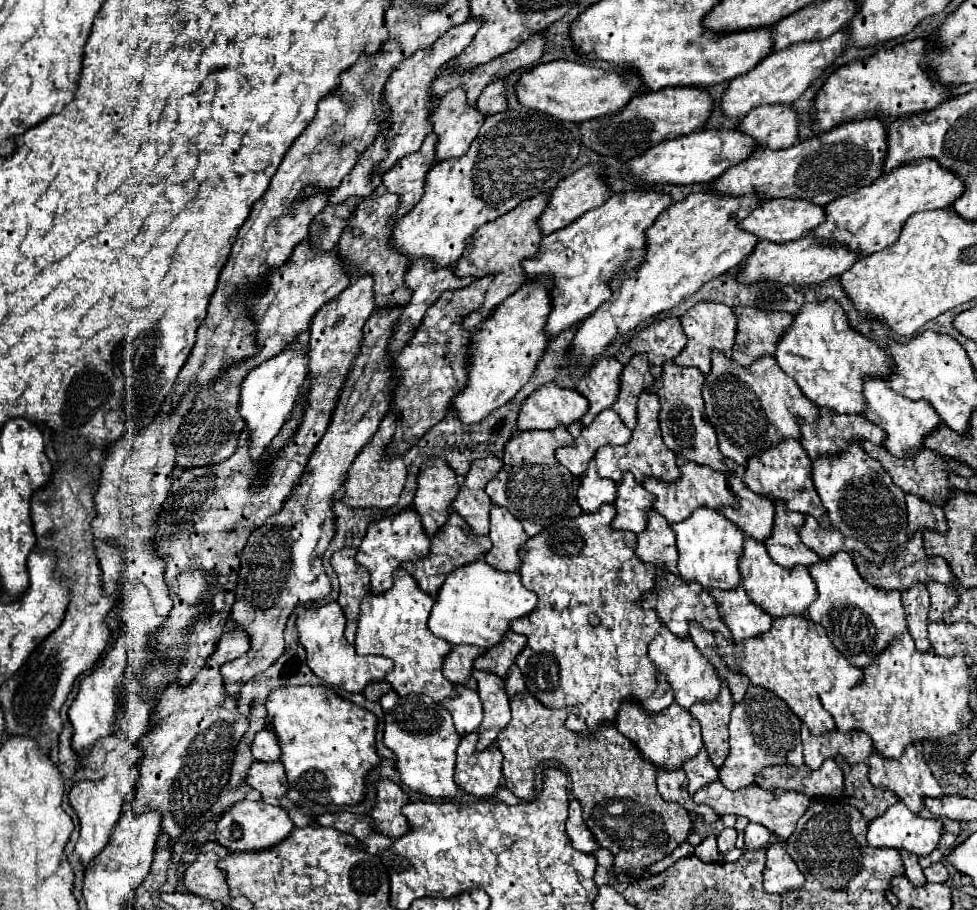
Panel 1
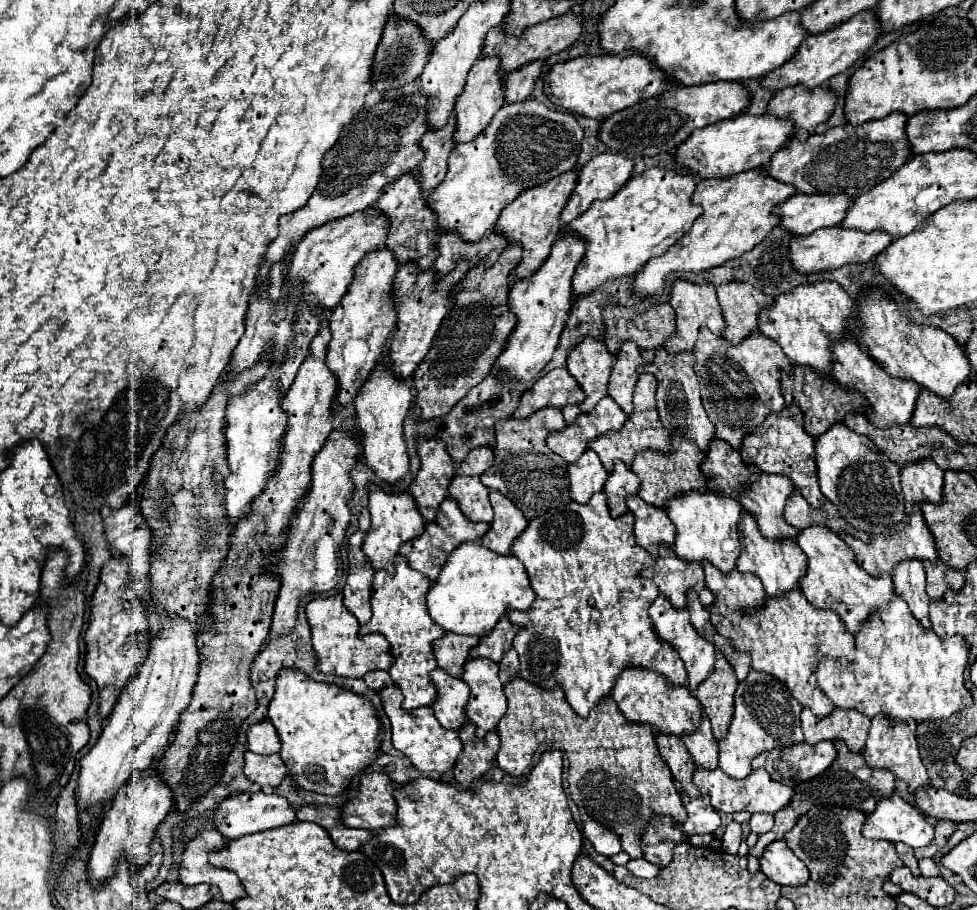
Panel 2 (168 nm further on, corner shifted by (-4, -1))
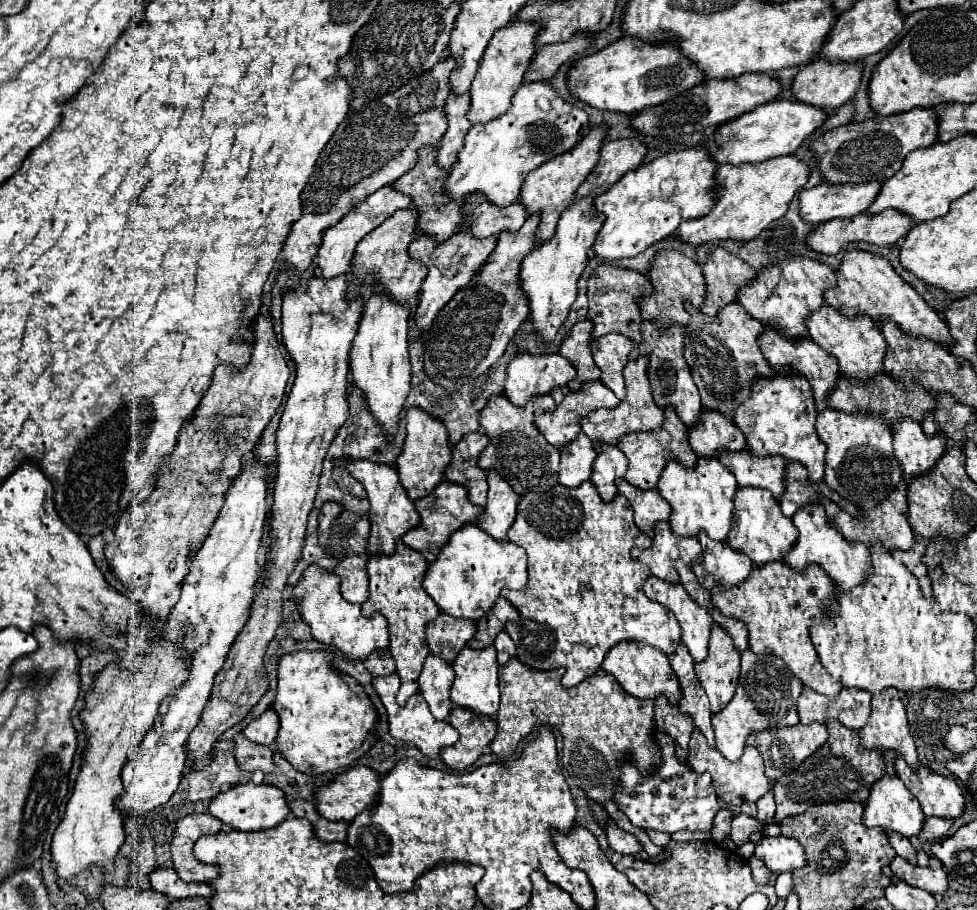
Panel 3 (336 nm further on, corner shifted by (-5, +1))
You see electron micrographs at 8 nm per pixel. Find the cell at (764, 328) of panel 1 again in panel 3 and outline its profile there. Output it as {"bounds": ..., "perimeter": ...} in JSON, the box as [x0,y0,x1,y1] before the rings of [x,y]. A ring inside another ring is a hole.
{"bounds":[701,247,755,317],"perimeter":[[[723,247],[711,249],[711,255],[705,263],[701,263],[701,269],[707,285],[701,313],[707,317],[715,317],[715,311],[719,307],[737,299],[737,289],[741,285],[755,279],[755,269]]]}

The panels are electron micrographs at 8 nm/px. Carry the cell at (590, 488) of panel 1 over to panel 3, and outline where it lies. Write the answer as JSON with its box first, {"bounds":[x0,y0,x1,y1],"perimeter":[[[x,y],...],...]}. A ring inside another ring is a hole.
{"bounds":[559,433,595,487],"perimeter":[[[579,433],[571,443],[559,449],[559,483],[565,487],[579,487],[579,483],[591,477],[591,463],[595,461],[595,449],[587,435]]]}

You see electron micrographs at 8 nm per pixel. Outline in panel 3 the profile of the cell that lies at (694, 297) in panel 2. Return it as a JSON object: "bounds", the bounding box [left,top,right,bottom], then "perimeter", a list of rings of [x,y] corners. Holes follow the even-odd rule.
{"bounds":[639,251,705,327],"perimeter":[[[657,251],[655,259],[651,261],[651,267],[647,271],[647,277],[653,285],[653,295],[645,297],[639,303],[643,319],[655,319],[659,327],[667,327],[667,323],[679,323],[685,325],[689,321],[689,313],[685,311],[685,303],[689,301],[695,307],[703,305],[705,299],[705,279],[701,273],[701,267],[685,257],[679,251]]]}

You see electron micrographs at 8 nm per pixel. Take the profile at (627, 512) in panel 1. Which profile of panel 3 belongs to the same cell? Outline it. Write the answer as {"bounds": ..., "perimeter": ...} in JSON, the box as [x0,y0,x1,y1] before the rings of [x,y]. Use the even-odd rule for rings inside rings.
{"bounds":[591,443,627,501],"perimeter":[[[601,443],[601,451],[593,461],[591,481],[597,487],[601,499],[611,501],[617,495],[615,479],[623,477],[627,469],[627,457],[613,445]]]}

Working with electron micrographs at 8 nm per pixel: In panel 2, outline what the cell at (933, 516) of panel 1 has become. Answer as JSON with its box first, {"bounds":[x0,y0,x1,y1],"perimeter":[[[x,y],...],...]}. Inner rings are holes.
{"bounds":[902,461,944,513],"perimeter":[[[922,461],[922,465],[906,465],[906,469],[902,469],[906,513],[912,513],[914,507],[922,503],[940,505],[944,501],[942,485],[944,471],[938,469],[934,461]]]}

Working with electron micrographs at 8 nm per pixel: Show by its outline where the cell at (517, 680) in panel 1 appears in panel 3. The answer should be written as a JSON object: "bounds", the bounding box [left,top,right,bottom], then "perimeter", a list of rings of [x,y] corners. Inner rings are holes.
{"bounds":[495,631,515,665],"perimeter":[[[499,631],[499,635],[495,637],[495,649],[497,649],[499,665],[505,665],[515,655],[515,643],[507,635],[507,631]]]}

